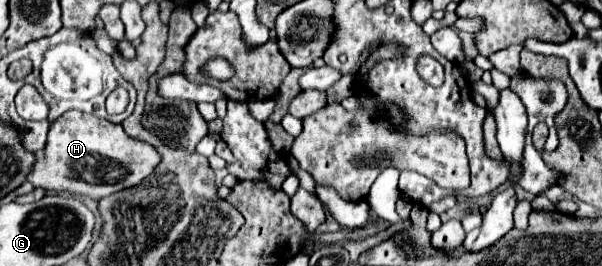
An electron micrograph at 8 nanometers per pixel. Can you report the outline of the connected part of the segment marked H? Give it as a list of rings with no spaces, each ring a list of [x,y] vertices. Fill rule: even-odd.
[[[66,111],[48,131],[46,147],[36,153],[36,163],[28,181],[34,187],[50,191],[84,193],[96,199],[108,197],[122,189],[138,185],[160,163],[160,153],[150,143],[132,139],[124,133],[120,123],[100,119],[82,111]]]

